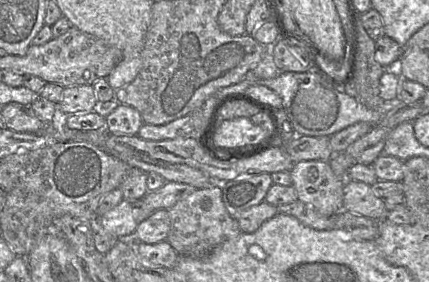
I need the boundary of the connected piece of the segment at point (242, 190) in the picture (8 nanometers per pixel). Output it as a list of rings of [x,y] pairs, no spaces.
[[[269,173],[239,175],[234,180],[223,182],[222,200],[228,213],[237,220],[243,211],[265,200],[272,184]]]

